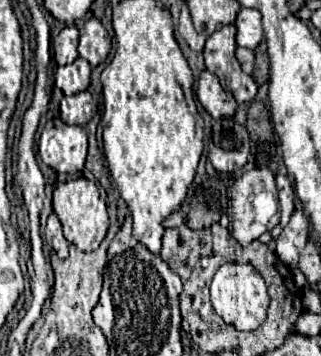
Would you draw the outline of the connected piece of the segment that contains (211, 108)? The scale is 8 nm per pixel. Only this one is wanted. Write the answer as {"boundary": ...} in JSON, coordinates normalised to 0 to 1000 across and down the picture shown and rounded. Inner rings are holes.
{"boundary":[[[629,199],[623,222],[617,222],[611,267],[617,267],[629,301],[660,329],[723,329],[741,306],[741,289],[723,272],[723,261],[698,256],[692,239],[679,233],[679,216],[654,199]]]}

